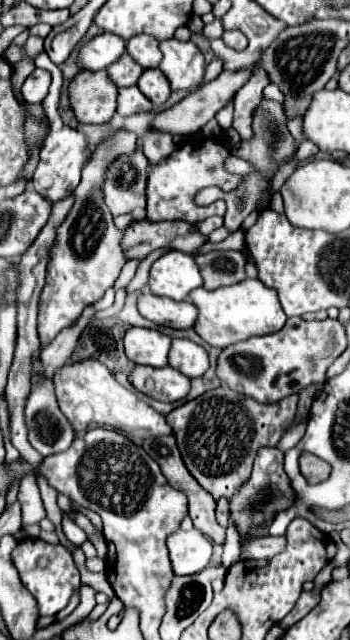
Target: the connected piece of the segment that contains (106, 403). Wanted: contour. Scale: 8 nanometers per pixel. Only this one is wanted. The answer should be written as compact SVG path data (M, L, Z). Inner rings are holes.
M77 361L77 363L63 365L53 375L53 381L55 381L55 395L59 401L59 407L63 415L71 421L77 433L85 431L91 423L113 427L125 433L133 433L141 439L145 439L147 433L153 437L171 433L171 427L167 425L165 417L157 413L153 407L145 405L141 399L133 397L129 389L121 387L115 381L113 373L99 361Z

